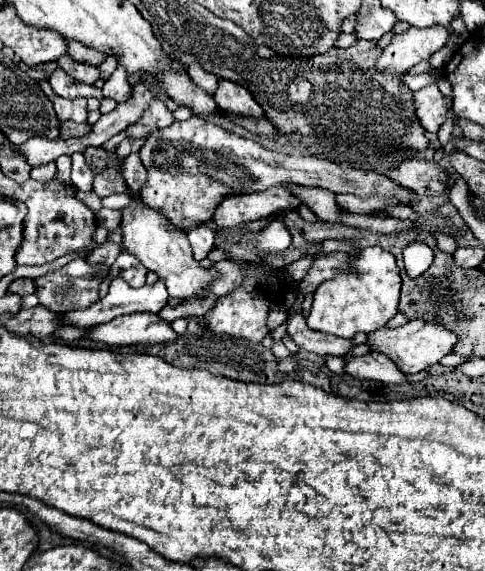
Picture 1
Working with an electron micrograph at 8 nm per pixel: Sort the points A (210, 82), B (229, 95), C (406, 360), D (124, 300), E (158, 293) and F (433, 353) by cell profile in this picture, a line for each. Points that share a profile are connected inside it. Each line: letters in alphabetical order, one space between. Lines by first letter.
A
B
C F
D E

